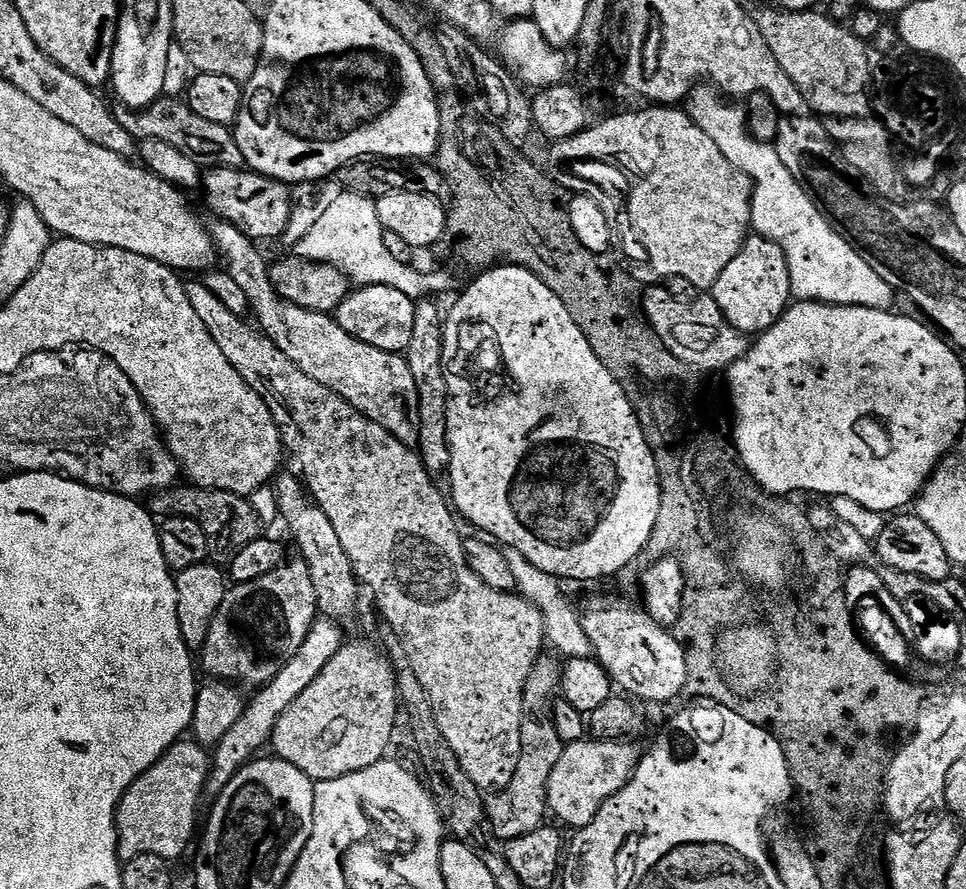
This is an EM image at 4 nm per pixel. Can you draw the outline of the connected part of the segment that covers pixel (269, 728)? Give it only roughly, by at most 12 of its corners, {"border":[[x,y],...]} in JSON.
{"border":[[317,619],[302,650],[247,701],[211,753],[209,797],[271,741],[282,710],[338,654],[341,625]]}

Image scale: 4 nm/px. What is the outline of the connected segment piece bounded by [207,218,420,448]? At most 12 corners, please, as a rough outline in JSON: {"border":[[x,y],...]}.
{"border":[[207,230],[260,331],[408,448],[420,391],[401,353],[282,298],[261,245]]}

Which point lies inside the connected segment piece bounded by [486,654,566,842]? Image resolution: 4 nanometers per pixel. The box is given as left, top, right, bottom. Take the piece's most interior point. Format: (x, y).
(519, 808)

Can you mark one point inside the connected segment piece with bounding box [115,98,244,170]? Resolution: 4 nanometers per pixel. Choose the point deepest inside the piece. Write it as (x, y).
(213, 145)

